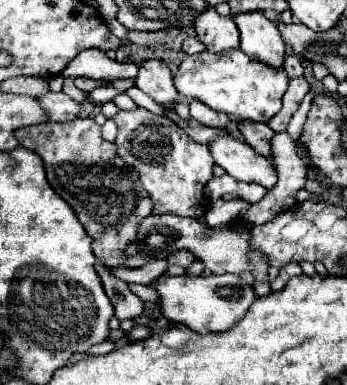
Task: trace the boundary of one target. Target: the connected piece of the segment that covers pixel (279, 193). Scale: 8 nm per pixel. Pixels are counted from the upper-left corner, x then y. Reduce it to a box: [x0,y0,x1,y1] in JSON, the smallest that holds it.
[244,132,308,228]

